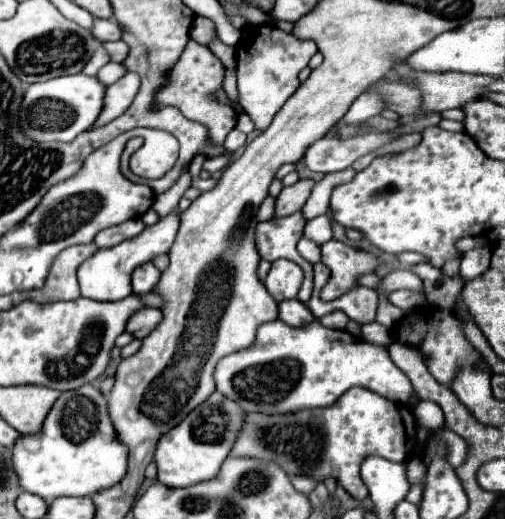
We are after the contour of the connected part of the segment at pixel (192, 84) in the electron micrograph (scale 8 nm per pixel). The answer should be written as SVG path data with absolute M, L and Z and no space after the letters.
M190 39L180 61L174 65L170 73L170 83L156 93L156 105L168 103L176 105L186 119L198 121L208 129L212 145L222 145L226 135L236 127L238 119L238 113L230 105L224 105L216 99L216 91L222 89L222 81L224 81L224 65L220 63L220 59L208 47L198 45L196 41Z

